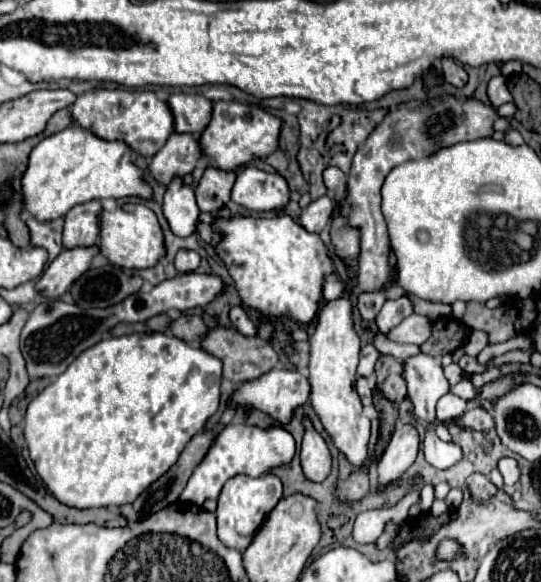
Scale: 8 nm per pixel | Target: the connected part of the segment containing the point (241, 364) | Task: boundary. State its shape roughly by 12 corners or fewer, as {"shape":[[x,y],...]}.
{"shape":[[215,325],[199,347],[223,361],[233,383],[257,379],[279,361],[257,337]]}

